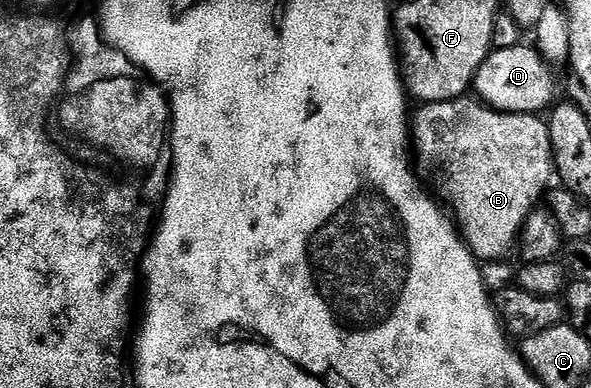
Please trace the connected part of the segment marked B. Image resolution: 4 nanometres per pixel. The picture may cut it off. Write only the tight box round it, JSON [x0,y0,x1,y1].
[410,95,554,263]

